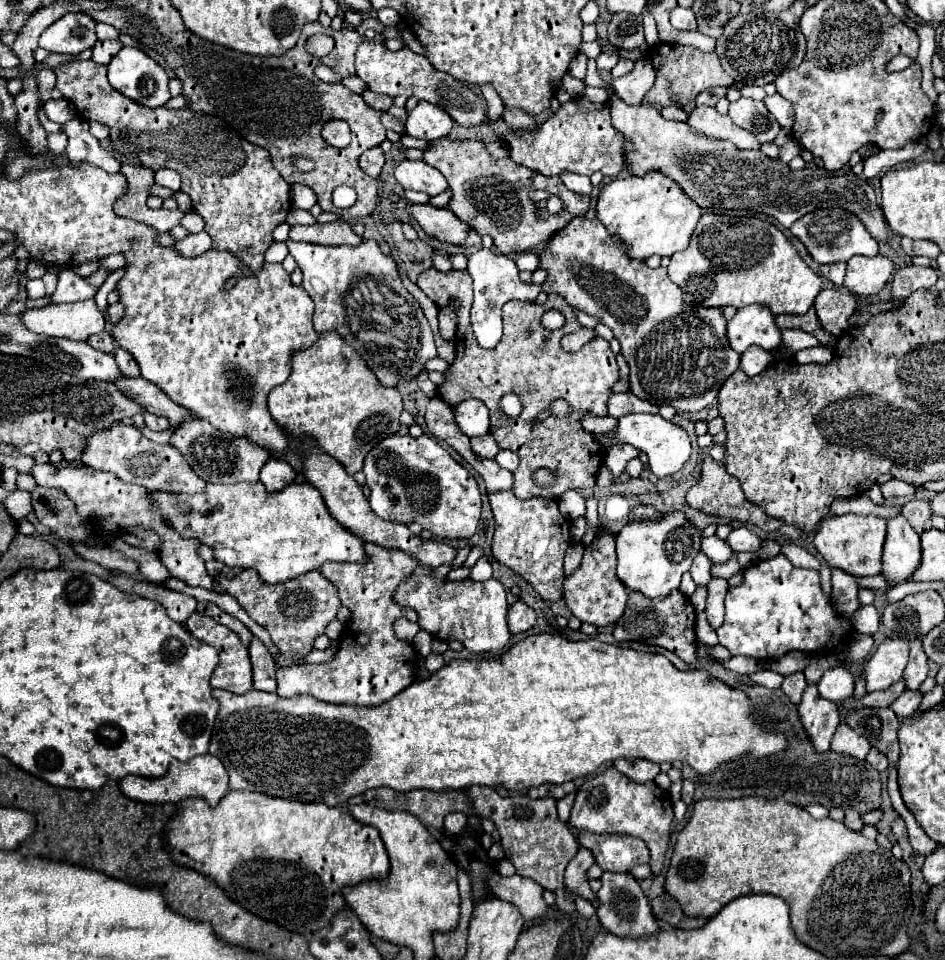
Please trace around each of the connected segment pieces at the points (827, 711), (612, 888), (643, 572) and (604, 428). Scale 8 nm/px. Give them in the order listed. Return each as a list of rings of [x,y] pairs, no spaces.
[[[809,684],[803,692],[799,716],[801,722],[815,746],[817,752],[827,752],[831,746],[831,738],[841,724],[839,714],[837,714],[837,704],[831,700],[823,700],[819,696],[819,690],[815,684]]]
[[[605,872],[601,876],[601,882],[603,882],[603,886],[597,892],[597,898],[601,902],[597,916],[599,916],[599,922],[605,926],[605,930],[609,930],[611,934],[615,934],[619,938],[635,938],[635,940],[641,936],[651,936],[651,934],[661,932],[661,928],[657,926],[657,920],[651,914],[645,894],[641,892],[639,882],[631,874]]]
[[[679,510],[665,514],[661,520],[629,522],[617,534],[617,578],[629,588],[643,592],[647,598],[667,596],[679,588],[681,576],[689,572],[693,558],[701,550],[697,526]]]
[[[591,414],[583,416],[581,422],[583,422],[583,428],[585,430],[595,432],[595,434],[601,434],[601,436],[605,436],[607,432],[615,432],[615,424],[617,424],[617,420],[611,418],[611,416],[599,418],[599,416],[591,416]]]

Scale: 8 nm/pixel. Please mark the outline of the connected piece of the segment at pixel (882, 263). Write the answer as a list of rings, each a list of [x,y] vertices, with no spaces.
[[[877,254],[877,256],[855,256],[847,262],[845,274],[845,288],[855,294],[873,296],[883,290],[893,274],[891,258]]]

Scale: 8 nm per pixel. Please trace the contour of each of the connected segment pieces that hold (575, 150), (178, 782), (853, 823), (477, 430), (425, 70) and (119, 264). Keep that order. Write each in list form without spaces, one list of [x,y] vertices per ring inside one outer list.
[[[573,98],[561,104],[559,112],[549,116],[535,136],[515,136],[505,122],[495,124],[495,132],[511,148],[511,158],[545,176],[557,176],[563,170],[591,176],[603,172],[605,176],[617,176],[625,168],[625,138],[611,124],[609,104],[593,104],[587,98]]]
[[[201,754],[191,758],[189,762],[179,762],[173,760],[167,774],[161,778],[141,778],[141,776],[125,776],[119,782],[123,794],[131,800],[137,802],[171,802],[177,804],[185,798],[199,798],[203,796],[211,808],[215,808],[219,804],[219,800],[229,792],[229,776],[225,766],[221,764],[219,758],[211,756],[211,754]]]
[[[847,808],[847,810],[845,810],[845,824],[847,824],[847,828],[851,828],[851,830],[861,830],[861,826],[863,826],[861,814],[859,814],[857,810]]]
[[[465,400],[455,408],[457,426],[467,436],[487,436],[489,434],[489,410],[481,400]]]
[[[365,40],[355,54],[355,68],[357,68],[357,76],[367,84],[367,88],[371,88],[373,92],[379,94],[387,94],[391,98],[397,96],[405,96],[405,98],[417,98],[417,100],[427,100],[439,108],[443,108],[459,126],[477,126],[485,122],[483,116],[483,100],[479,100],[469,86],[465,86],[463,82],[451,78],[445,72],[435,70],[429,60],[425,60],[425,56],[415,54],[409,48],[401,48],[397,52],[387,50],[381,42],[373,42],[373,40]]]
[[[113,254],[113,256],[105,258],[105,260],[101,260],[101,262],[99,262],[99,268],[105,268],[105,270],[111,274],[111,272],[123,268],[123,264],[125,264],[124,254]]]

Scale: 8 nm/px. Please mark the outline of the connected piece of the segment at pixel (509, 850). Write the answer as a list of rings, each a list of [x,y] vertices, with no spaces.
[[[469,786],[467,796],[473,804],[473,810],[479,818],[491,820],[501,834],[501,848],[507,860],[513,862],[519,876],[527,876],[541,884],[545,890],[553,890],[557,894],[557,908],[561,914],[569,916],[576,910],[575,900],[565,900],[563,872],[571,858],[577,854],[579,846],[565,822],[557,818],[557,808],[553,798],[533,800],[525,794],[515,794],[501,798],[493,788],[485,786]]]

